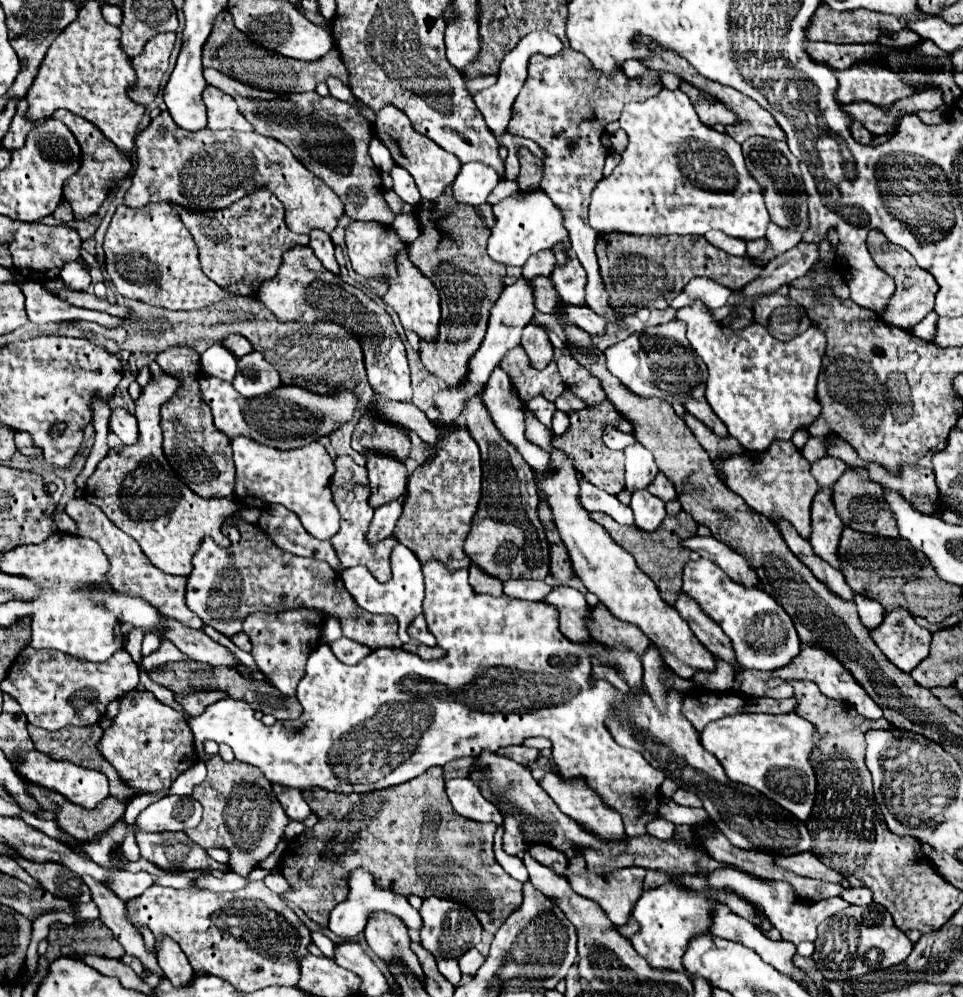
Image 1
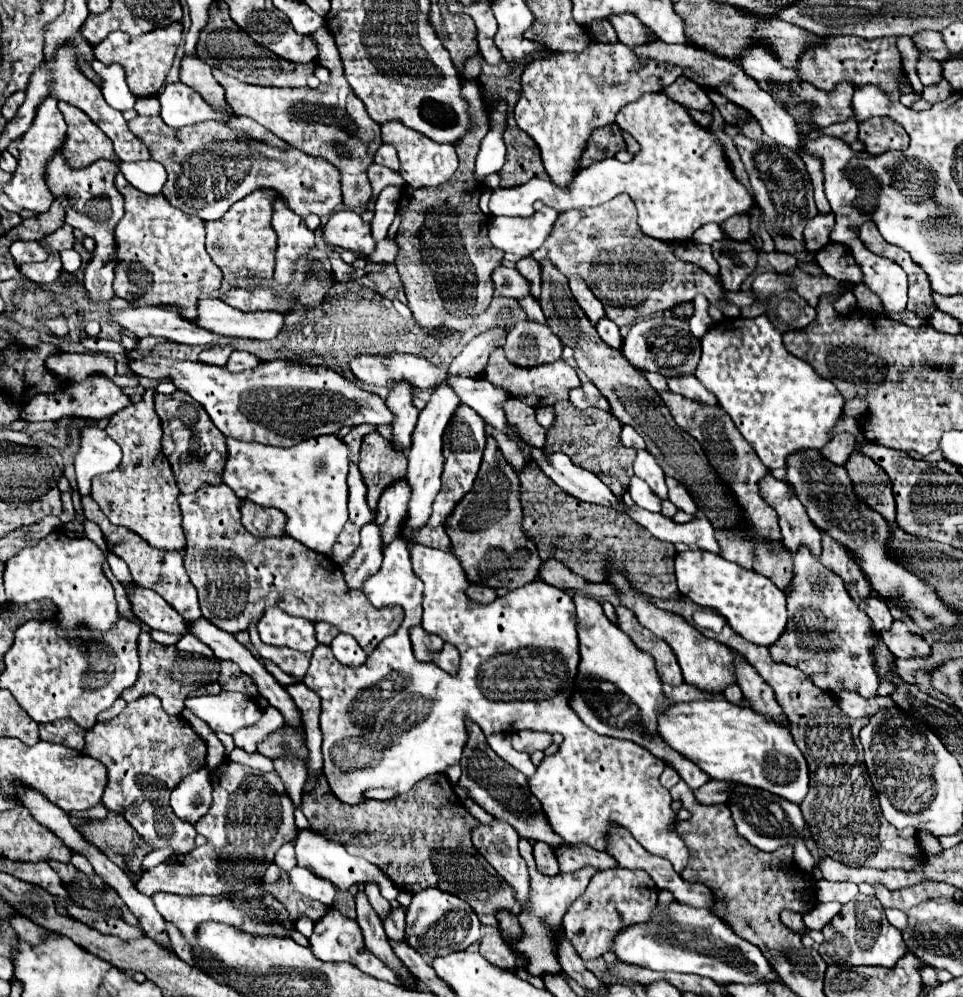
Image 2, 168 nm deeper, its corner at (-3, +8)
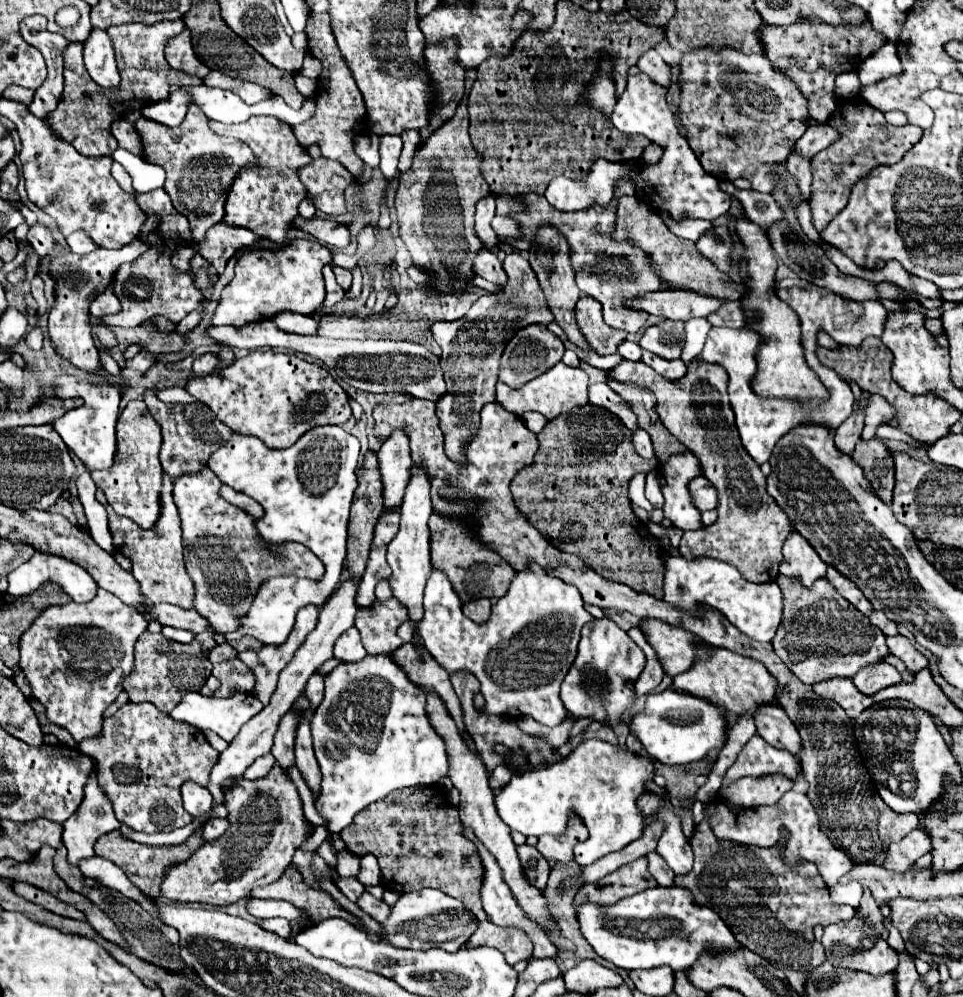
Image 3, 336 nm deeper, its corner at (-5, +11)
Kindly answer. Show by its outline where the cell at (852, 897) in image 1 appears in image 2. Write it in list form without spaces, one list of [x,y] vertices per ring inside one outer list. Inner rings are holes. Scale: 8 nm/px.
[[[819,880],[817,882],[817,900],[819,902],[849,902],[857,894],[857,886],[851,882],[829,882],[829,880]]]

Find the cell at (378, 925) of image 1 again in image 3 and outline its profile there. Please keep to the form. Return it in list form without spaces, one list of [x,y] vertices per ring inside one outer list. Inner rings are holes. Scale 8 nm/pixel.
[[[373,855],[361,857],[361,871],[359,871],[357,879],[359,879],[365,887],[375,887],[375,885],[381,883],[381,869],[379,869],[377,859],[375,859]]]

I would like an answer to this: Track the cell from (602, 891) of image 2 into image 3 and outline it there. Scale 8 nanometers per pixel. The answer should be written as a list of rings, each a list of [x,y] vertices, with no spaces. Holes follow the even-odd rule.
[[[643,857],[627,863],[625,867],[619,867],[615,873],[609,873],[601,881],[579,887],[577,895],[573,897],[573,909],[579,911],[579,905],[585,905],[585,903],[609,907],[613,905],[613,901],[619,901],[627,895],[635,895],[655,885],[657,881],[647,871],[647,859]]]

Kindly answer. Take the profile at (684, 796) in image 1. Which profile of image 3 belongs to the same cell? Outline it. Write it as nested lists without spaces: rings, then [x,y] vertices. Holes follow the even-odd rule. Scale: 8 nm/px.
[[[741,777],[729,785],[723,785],[719,789],[719,797],[725,801],[733,801],[733,805],[739,807],[759,807],[759,805],[775,805],[783,793],[787,793],[793,787],[791,781],[785,777]]]

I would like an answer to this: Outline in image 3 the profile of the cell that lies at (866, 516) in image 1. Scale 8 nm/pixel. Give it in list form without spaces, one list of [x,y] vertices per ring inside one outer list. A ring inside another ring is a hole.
[[[879,439],[859,441],[851,457],[857,465],[861,465],[865,479],[871,483],[877,497],[885,505],[891,505],[895,479],[893,479],[893,459],[889,449]]]

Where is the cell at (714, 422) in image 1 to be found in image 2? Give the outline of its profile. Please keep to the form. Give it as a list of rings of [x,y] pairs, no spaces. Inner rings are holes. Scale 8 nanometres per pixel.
[[[677,376],[677,378],[667,378],[667,386],[671,392],[677,392],[681,396],[701,400],[707,404],[715,404],[715,396],[695,378],[695,376]]]

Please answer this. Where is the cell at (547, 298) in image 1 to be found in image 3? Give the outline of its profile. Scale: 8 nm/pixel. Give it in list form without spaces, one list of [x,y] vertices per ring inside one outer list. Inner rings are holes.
[[[485,249],[483,253],[479,253],[479,257],[475,257],[475,273],[497,285],[507,283],[507,273],[503,271],[501,261],[497,259],[495,251],[491,251],[491,249]]]

